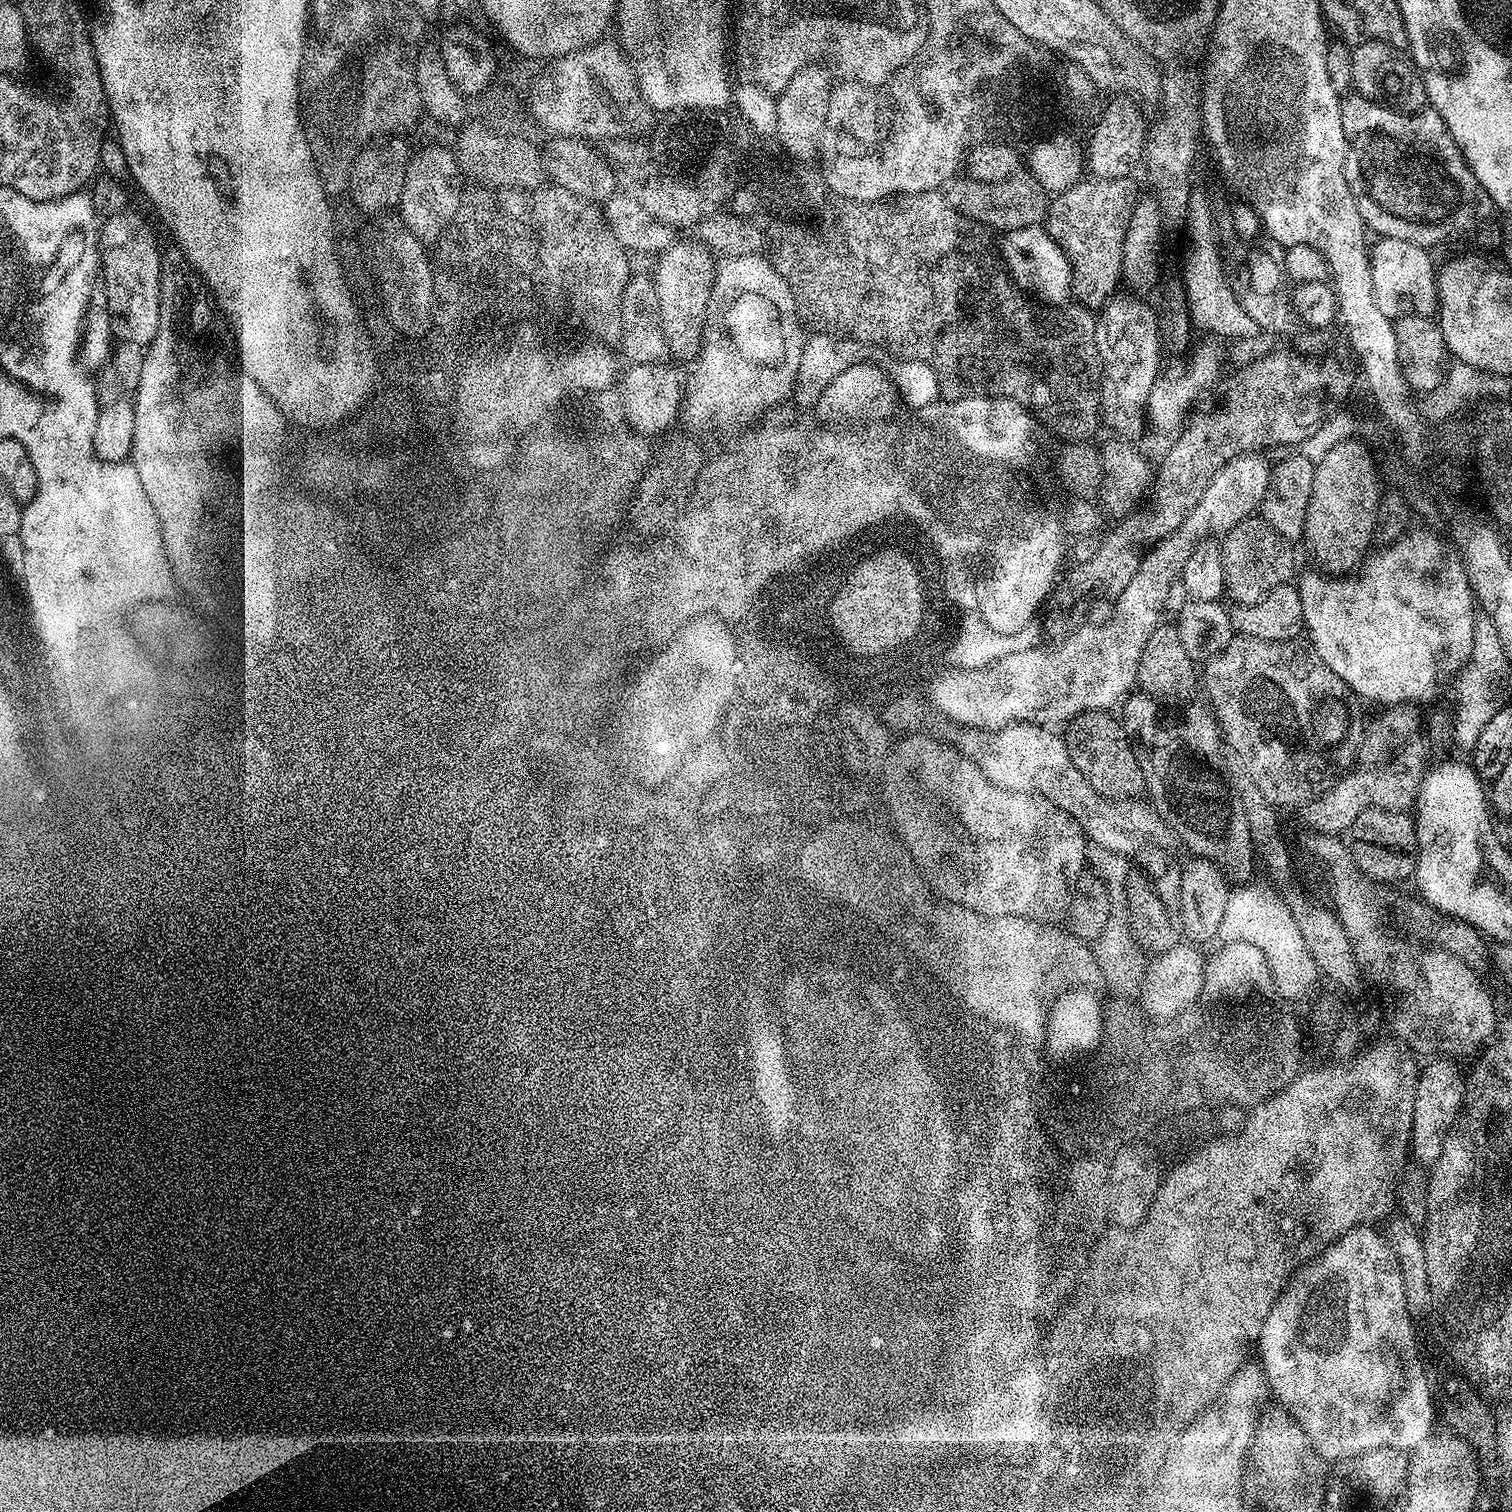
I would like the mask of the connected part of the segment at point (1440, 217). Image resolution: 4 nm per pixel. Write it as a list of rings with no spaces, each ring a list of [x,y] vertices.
[[[1359,94],[1343,97],[1340,109],[1348,143],[1346,182],[1354,194],[1354,202],[1358,202],[1358,214],[1362,214],[1365,228],[1377,237],[1402,238],[1402,242],[1414,242],[1414,246],[1432,250],[1435,244],[1448,244],[1459,236],[1470,235],[1494,216],[1490,194],[1474,178],[1474,170],[1470,170],[1462,150],[1458,150],[1446,122],[1437,112],[1396,112]]]

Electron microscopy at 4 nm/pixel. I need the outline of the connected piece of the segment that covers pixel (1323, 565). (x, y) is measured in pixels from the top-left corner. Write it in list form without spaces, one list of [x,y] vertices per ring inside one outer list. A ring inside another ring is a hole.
[[[1360,438],[1339,442],[1326,458],[1315,463],[1314,490],[1310,494],[1310,510],[1306,510],[1306,530],[1302,544],[1308,547],[1309,554],[1316,559],[1315,567],[1334,576],[1355,573],[1373,547],[1372,536],[1374,540],[1377,535],[1376,515],[1382,495],[1382,481],[1377,472],[1377,457],[1363,442]]]

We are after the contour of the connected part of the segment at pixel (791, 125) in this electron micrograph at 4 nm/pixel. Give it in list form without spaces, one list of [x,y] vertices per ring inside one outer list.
[[[813,62],[798,70],[798,74],[794,74],[794,78],[790,78],[788,85],[776,96],[778,130],[775,139],[797,162],[811,161],[819,153],[822,134],[826,130],[826,114],[830,114],[830,94],[834,84],[828,81],[829,69],[820,67],[824,66]]]

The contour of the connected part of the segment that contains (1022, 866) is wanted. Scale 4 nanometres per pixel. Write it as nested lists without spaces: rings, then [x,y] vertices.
[[[908,734],[905,740],[900,740],[891,745],[890,751],[887,753],[886,761],[888,765],[884,768],[884,800],[888,803],[888,812],[892,815],[892,820],[896,823],[895,835],[898,837],[899,843],[903,844],[908,852],[912,855],[912,861],[916,863],[916,867],[920,869],[925,880],[928,881],[933,892],[940,897],[941,900],[949,900],[958,906],[966,906],[966,910],[974,910],[974,914],[982,914],[983,916],[1021,916],[1027,920],[1041,920],[1044,924],[1059,925],[1061,921],[1067,917],[1068,907],[1070,906],[1070,898],[1074,886],[1078,882],[1078,878],[1086,871],[1086,837],[1084,831],[1080,828],[1080,823],[1070,814],[1066,814],[1066,810],[1058,810],[1058,806],[1054,806],[1054,802],[1050,802],[1041,796],[1032,796],[1028,792],[1011,792],[1010,790],[1002,790],[1002,786],[994,786],[994,782],[990,782],[990,778],[986,778],[986,774],[982,774],[982,770],[974,761],[968,757],[959,747],[951,748],[944,740],[939,740],[936,736],[916,736],[920,734]]]

